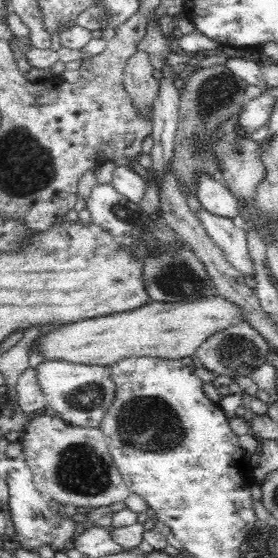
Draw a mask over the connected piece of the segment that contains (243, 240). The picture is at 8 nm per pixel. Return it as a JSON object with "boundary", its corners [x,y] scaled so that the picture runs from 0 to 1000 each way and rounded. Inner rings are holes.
{"boundary":[[[719,373],[709,389],[748,423],[802,452],[813,468],[874,495],[921,500],[921,480],[892,452],[885,414],[835,394],[748,382],[730,373]]]}

